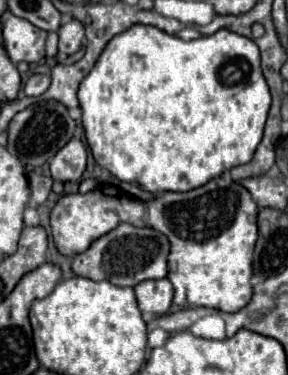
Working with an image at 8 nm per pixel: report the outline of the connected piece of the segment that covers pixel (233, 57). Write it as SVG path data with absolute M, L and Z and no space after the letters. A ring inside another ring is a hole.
M134 25L114 35L78 91L82 125L96 163L116 179L137 183L151 193L190 191L232 167L248 163L262 139L272 101L260 69L260 51L252 39L228 29L202 37L190 27L177 36L152 25Z

